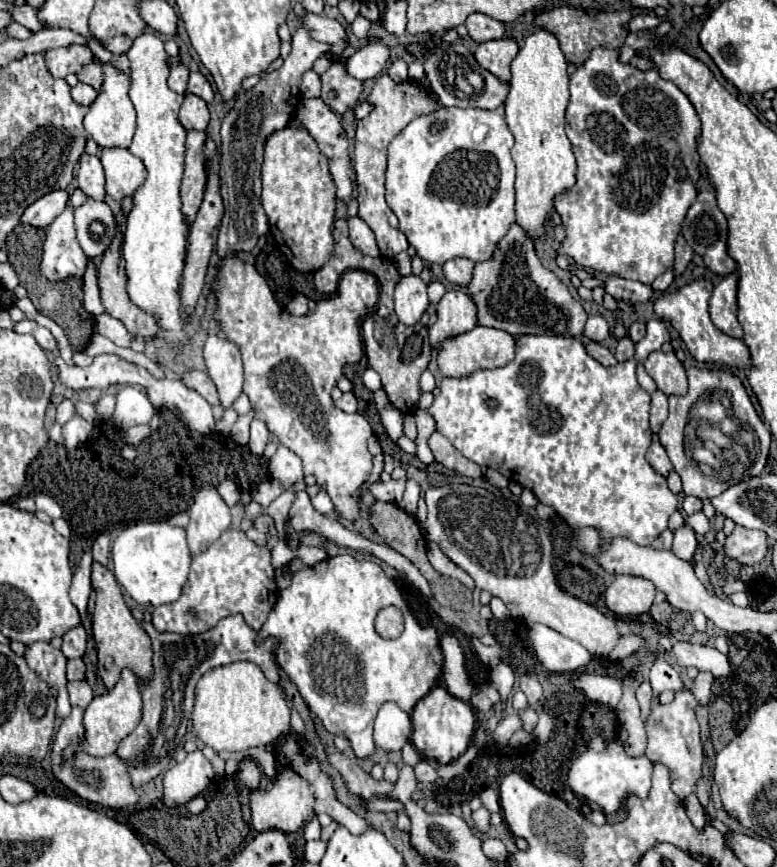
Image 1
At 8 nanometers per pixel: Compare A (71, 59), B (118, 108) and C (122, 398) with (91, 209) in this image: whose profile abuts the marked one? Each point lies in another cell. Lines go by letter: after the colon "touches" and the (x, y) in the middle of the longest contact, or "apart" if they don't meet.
A: apart
B: apart
C: apart

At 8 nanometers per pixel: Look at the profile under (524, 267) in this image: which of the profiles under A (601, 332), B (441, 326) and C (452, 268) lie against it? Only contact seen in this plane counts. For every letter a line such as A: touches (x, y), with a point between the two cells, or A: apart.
A: touches (584, 326)
B: touches (473, 305)
C: touches (471, 276)

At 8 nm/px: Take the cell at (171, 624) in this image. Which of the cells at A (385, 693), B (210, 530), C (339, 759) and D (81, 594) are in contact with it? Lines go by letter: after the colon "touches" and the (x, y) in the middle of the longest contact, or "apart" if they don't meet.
A: touches (270, 611)
B: touches (213, 542)
C: apart
D: apart

